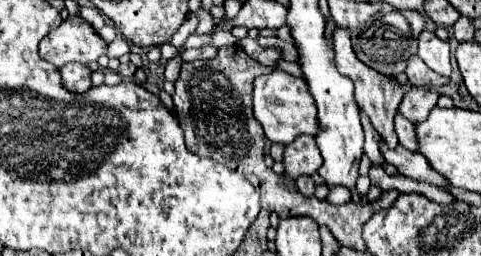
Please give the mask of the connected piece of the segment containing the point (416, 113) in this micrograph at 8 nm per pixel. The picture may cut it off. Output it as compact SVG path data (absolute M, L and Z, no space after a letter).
M411 88L409 92L405 92L403 102L399 104L399 114L411 120L413 124L419 124L429 116L431 108L437 106L437 98L439 98L437 90Z

